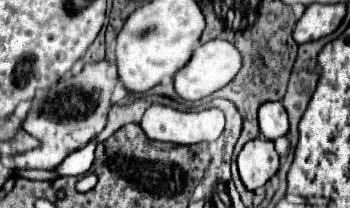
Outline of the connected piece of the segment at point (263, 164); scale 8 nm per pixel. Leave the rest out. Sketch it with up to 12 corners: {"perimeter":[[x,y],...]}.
{"perimeter":[[274,142],[244,144],[236,162],[244,186],[256,190],[276,174]]}

